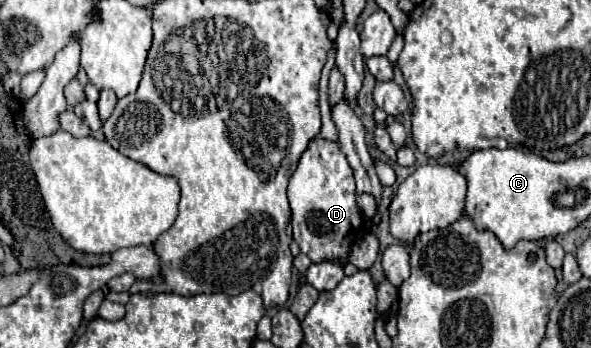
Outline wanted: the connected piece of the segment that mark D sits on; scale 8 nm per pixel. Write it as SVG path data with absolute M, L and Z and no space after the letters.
M321 136L309 142L309 148L289 180L287 196L293 212L293 240L299 244L301 252L313 262L347 258L353 244L363 236L363 216L357 206L353 170L337 142L327 142Z

